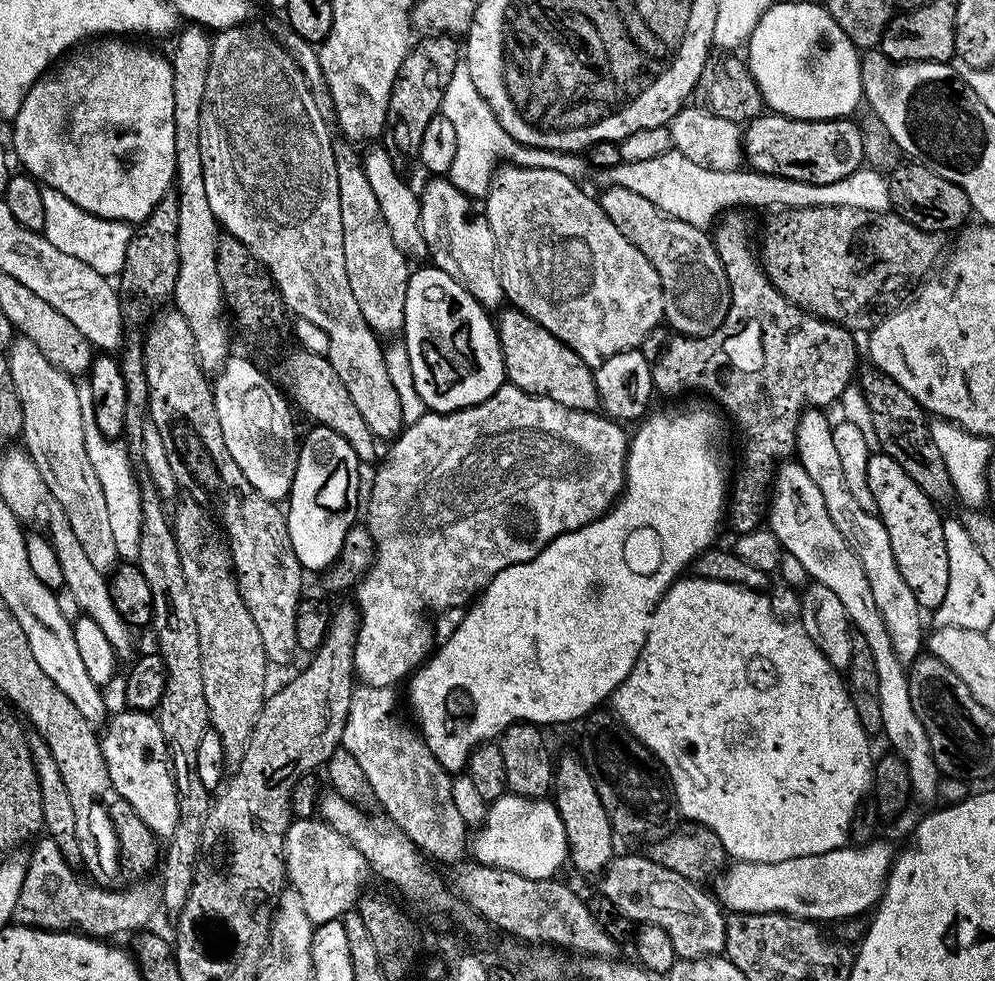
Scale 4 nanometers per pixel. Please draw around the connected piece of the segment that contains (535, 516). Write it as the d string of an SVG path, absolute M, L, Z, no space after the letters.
M507 382L501 384L500 389L486 402L463 408L461 412L443 413L428 410L422 418L418 418L418 422L407 425L400 435L391 441L392 449L389 450L388 457L379 461L375 469L376 477L372 480L372 497L369 500L367 497L366 500L366 525L376 543L376 556L368 572L361 576L354 588L354 603L360 609L360 629L354 646L356 676L363 683L379 688L399 685L399 680L411 677L429 655L430 620L429 617L428 620L424 617L427 608L439 610L467 605L473 597L483 592L502 570L512 564L530 562L547 544L554 542L554 538L592 524L599 516L603 516L620 499L624 490L624 467L630 436L620 428L623 427L617 421L609 420L603 414L570 410L545 396L531 396L529 392Z

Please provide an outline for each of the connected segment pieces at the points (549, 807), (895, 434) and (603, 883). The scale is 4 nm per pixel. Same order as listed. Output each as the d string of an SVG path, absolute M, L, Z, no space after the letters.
M505 794L491 801L483 824L475 829L470 840L470 852L475 863L489 864L502 870L514 870L514 874L522 874L522 878L550 880L568 860L568 839L566 826L562 826L562 818L558 814L555 803L551 799L531 800L528 796Z
M868 366L858 376L858 383L866 402L870 406L870 418L874 418L874 434L878 434L879 451L884 452L910 478L914 478L914 486L922 490L937 506L953 503L956 500L954 482L950 482L950 470L946 470L946 462L942 454L938 454L938 446L934 446L932 433L926 419L926 413L915 398L906 394L898 382L894 382L875 366Z
M646 854L640 856L613 855L612 861L599 877L599 891L627 920L637 925L657 924L670 934L674 950L681 960L707 960L724 952L726 942L726 912L715 895L703 892L694 880L666 870Z

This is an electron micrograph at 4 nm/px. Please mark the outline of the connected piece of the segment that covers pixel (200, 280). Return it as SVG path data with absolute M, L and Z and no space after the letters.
M190 24L179 31L177 35L177 42L174 48L174 54L170 56L171 66L173 70L173 84L174 84L174 154L176 155L176 175L174 177L174 194L178 198L178 282L176 283L176 291L174 293L175 311L182 314L182 318L186 318L186 322L190 322L190 330L194 333L194 342L196 343L196 353L198 354L198 362L202 366L202 370L209 374L219 373L223 368L224 363L229 358L230 349L228 349L228 324L224 321L226 318L226 305L224 302L224 291L218 282L218 242L222 235L222 229L216 223L214 218L214 210L210 210L210 201L206 198L206 177L202 174L202 102L204 101L204 94L206 90L206 78L209 74L209 60L212 53L212 41L209 33L201 26Z

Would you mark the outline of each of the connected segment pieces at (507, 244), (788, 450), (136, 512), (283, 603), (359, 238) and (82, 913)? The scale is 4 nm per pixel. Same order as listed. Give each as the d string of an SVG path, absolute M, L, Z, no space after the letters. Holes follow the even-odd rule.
M505 163L503 166L497 167L492 177L492 185L488 188L487 196L482 200L482 211L490 222L490 230L494 230L500 281L505 301L511 307L534 318L534 322L538 322L546 330L550 330L550 334L554 334L554 338L558 338L563 344L570 346L570 350L574 350L574 354L578 354L578 358L582 358L582 362L586 362L589 368L595 370L613 354L622 354L622 350L640 348L643 345L643 340L664 320L664 295L662 294L662 282L658 278L658 270L654 270L654 266L650 266L646 254L642 254L642 250L638 250L638 246L634 246L626 238L622 238L622 230L618 230L618 226L614 226L614 222L610 222L610 218L606 218L606 214L600 208L599 199L592 197L591 200L579 188L580 186L577 181L566 178L566 174L558 174L558 170L519 168L517 164Z
M729 210L724 213L723 216L719 217L718 223L715 225L714 228L714 243L716 246L716 252L720 256L720 261L723 262L724 264L724 269L726 270L726 274L728 275L728 285L730 286L730 294L732 295L732 301L730 302L730 310L726 314L726 318L722 322L722 326L718 326L718 330L714 330L710 334L706 334L705 336L681 336L679 334L673 335L671 338L673 339L672 341L669 342L668 345L665 346L664 348L664 353L661 354L660 357L655 357L654 363L652 365L652 387L655 389L657 393L660 392L669 392L670 395L676 396L679 394L679 392L701 392L702 395L704 396L709 396L710 399L712 400L717 400L712 401L715 402L719 407L722 409L724 407L724 412L723 415L725 417L732 416L732 420L734 423L736 423L736 428L738 431L740 431L740 436L742 439L744 439L744 465L741 466L740 468L740 473L737 474L736 476L736 484L734 480L734 487L731 489L730 492L730 499L727 501L726 504L726 520L727 523L730 525L732 523L732 528L733 528L733 533L739 534L741 532L749 532L750 530L754 530L755 528L761 527L762 524L762 518L767 517L768 515L768 509L770 507L770 489L774 483L774 477L776 474L776 470L778 467L778 462L784 462L789 459L795 453L796 450L796 427L798 426L798 422L800 421L800 416L802 415L803 412L809 407L809 406L824 406L820 404L832 404L835 405L837 403L838 397L847 390L848 385L853 383L854 380L854 373L857 371L856 368L856 340L857 337L853 335L853 333L849 332L847 328L844 328L840 324L831 324L830 321L828 320L820 320L817 318L814 314L810 314L809 312L803 312L803 310L800 309L797 304L791 304L790 301L787 300L786 297L783 296L783 294L772 285L768 281L768 276L766 273L764 273L764 267L761 266L760 264L760 257L758 255L757 249L754 247L754 240L751 240L750 237L748 237L748 220L746 217L744 217L745 213L740 210Z
M86 382L77 383L78 402L82 406L82 430L86 438L86 455L90 457L90 466L102 482L102 494L106 498L106 510L110 514L110 530L114 533L116 555L121 561L132 562L139 554L139 539L142 537L142 498L139 492L137 469L132 468L133 457L123 443L106 437L94 420L94 402L90 386ZM129 456L129 457L128 457Z
M254 486L236 488L236 492L248 492L248 500L244 500L244 496L232 496L232 500L228 500L228 504L232 504L232 512L228 512L226 524L232 524L232 534L226 536L226 540L232 553L236 583L239 584L242 598L250 610L250 618L254 618L254 626L258 626L258 634L262 634L262 646L268 655L269 665L276 666L276 664L288 664L298 656L294 638L294 614L298 614L298 606L305 591L303 590L305 573L294 554L294 546L290 546L285 509L277 501L262 498L262 494L252 496L253 488Z
M333 139L334 162L338 170L338 198L342 210L342 250L346 254L346 278L350 278L350 290L358 301L358 310L373 332L387 338L391 332L404 331L406 310L406 286L410 275L409 257L394 244L390 226L382 218L382 206L374 198L370 178L364 173L361 153L355 152L347 139Z
M49 838L35 841L36 849L31 849L28 869L26 870L25 881L22 882L21 893L18 894L17 905L14 906L12 920L17 924L24 924L27 928L45 928L48 932L63 932L65 930L79 929L79 931L97 938L108 938L111 932L116 932L121 928L124 932L139 933L147 929L148 924L156 916L156 911L160 912L161 889L154 888L131 888L125 886L119 890L109 890L104 886L92 886L87 892L80 885L80 880L76 877L77 869L68 864L66 858L62 856L62 851L55 842Z

